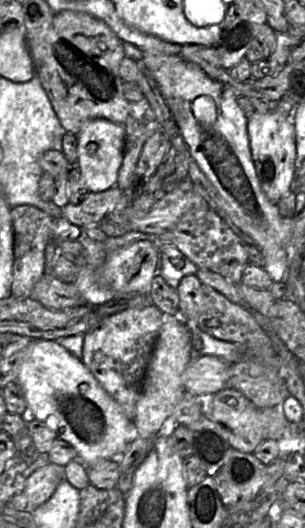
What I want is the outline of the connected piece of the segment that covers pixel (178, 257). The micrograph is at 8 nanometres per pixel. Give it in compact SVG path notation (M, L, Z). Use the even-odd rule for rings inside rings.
M162 246L157 275L162 277L169 286L177 289L184 277L196 275L197 271L198 267L176 246Z

